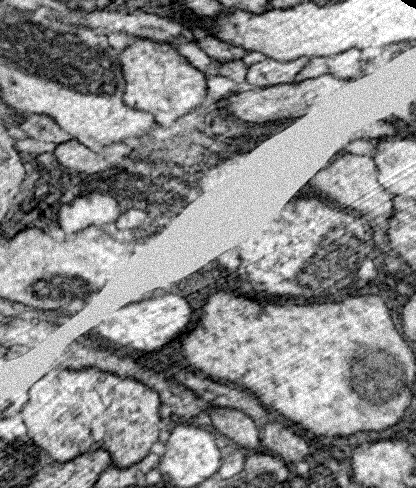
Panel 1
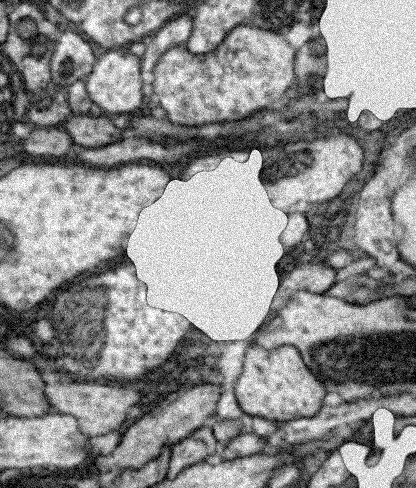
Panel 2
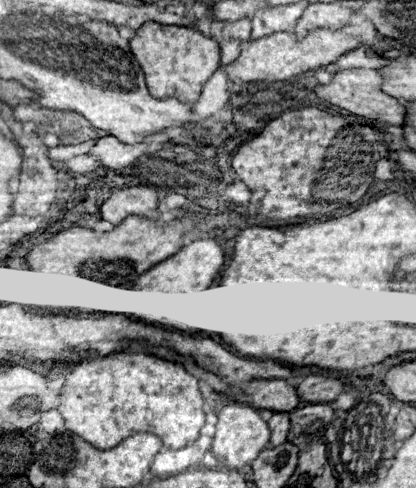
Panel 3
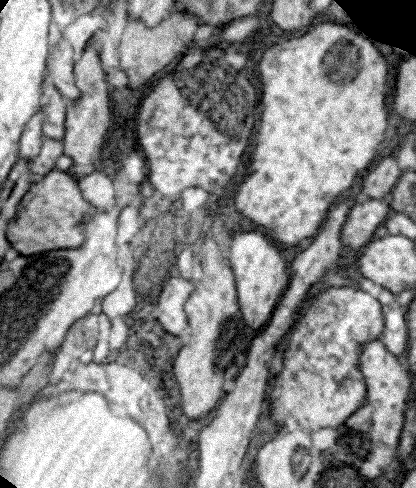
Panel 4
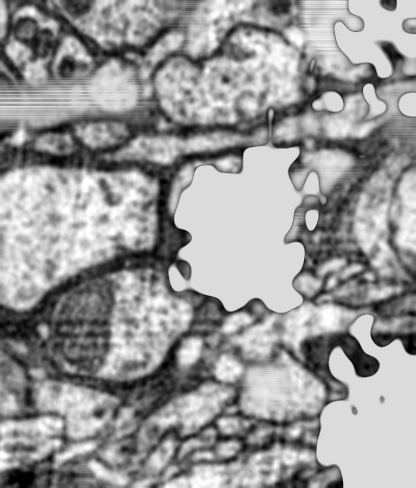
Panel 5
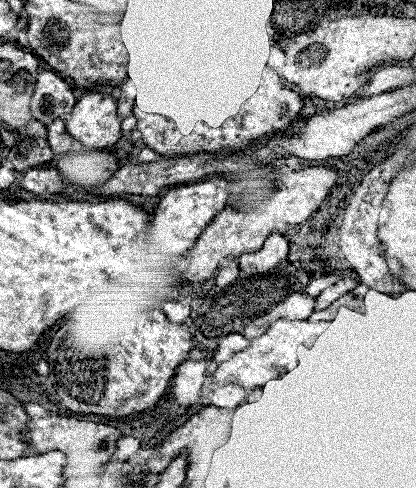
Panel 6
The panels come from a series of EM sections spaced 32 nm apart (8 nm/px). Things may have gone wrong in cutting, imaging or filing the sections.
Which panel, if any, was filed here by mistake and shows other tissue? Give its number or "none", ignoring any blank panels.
none

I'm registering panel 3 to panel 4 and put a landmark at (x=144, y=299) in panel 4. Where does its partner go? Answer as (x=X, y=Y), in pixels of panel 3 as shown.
(x=127, y=174)

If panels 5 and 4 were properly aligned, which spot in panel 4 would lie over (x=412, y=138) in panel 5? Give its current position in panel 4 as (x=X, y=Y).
(x=172, y=471)

